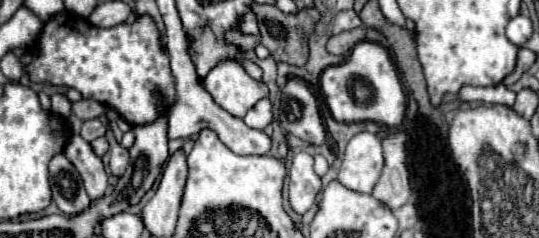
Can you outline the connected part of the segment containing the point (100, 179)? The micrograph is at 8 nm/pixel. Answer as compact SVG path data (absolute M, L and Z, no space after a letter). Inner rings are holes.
M72 136L64 148L64 154L74 164L74 168L80 172L90 200L100 198L108 186L106 170L104 170L102 160L94 154L92 146L82 136Z

